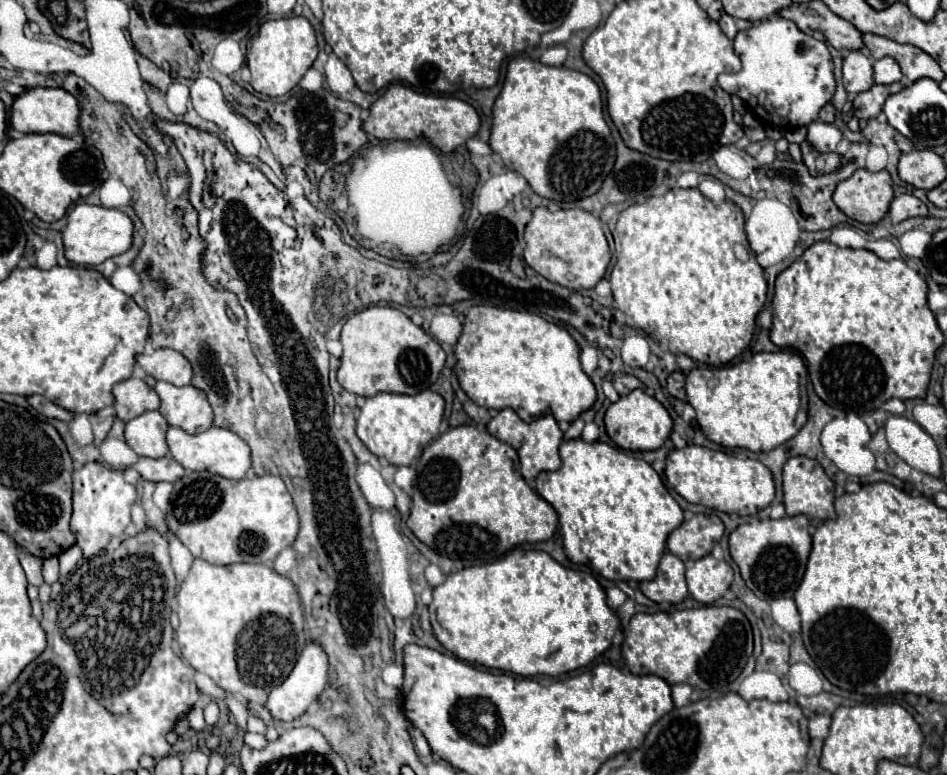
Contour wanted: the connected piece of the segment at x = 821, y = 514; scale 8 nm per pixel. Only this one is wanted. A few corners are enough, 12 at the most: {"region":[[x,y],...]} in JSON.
{"region":[[790,457],[786,515],[834,519],[834,483],[818,461]]}

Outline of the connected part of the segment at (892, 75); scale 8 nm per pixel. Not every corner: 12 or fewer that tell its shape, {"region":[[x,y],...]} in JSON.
{"region":[[892,57],[874,61],[874,81],[902,81],[900,65]]}

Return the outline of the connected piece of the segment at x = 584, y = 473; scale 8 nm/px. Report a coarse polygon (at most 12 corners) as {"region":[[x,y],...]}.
{"region":[[564,441],[536,477],[566,557],[652,579],[680,505],[646,461]]}

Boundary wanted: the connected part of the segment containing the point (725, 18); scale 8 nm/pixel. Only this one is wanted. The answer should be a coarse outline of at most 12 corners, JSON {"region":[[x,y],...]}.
{"region":[[726,15],[720,17],[718,25],[728,39],[734,39],[740,31],[738,21]]}

